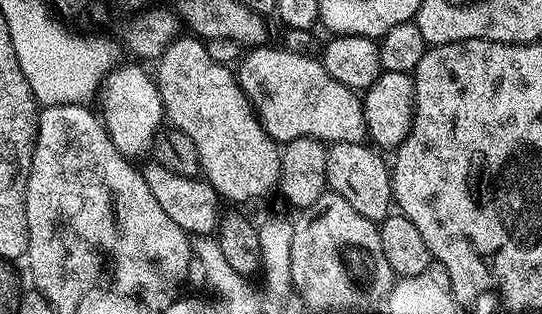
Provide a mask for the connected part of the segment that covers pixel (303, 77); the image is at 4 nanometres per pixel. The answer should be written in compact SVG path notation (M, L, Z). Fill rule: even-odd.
M271 47L250 49L238 61L237 79L261 126L274 140L284 145L293 138L306 136L333 144L361 144L368 139L363 101L356 89L341 86L337 78L329 78L322 59Z

